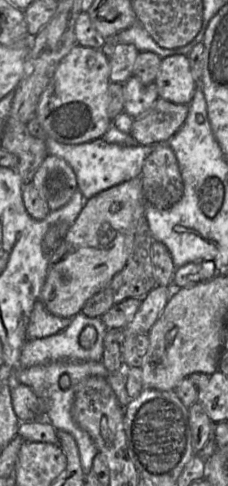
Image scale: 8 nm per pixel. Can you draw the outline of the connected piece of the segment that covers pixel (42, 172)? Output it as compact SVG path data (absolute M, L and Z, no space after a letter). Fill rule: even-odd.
M49 155L38 167L32 180L50 211L67 204L78 189L72 167L63 159Z

